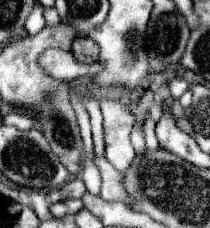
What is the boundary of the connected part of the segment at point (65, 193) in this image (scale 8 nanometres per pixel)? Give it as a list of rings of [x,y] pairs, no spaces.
[[[75,178],[75,180],[71,180],[71,182],[67,182],[63,188],[59,188],[59,190],[53,190],[53,192],[49,192],[49,196],[47,196],[47,200],[53,204],[53,202],[61,202],[61,200],[69,200],[69,198],[81,198],[83,194],[81,194],[81,190],[85,192],[85,184],[81,182],[81,178]]]

